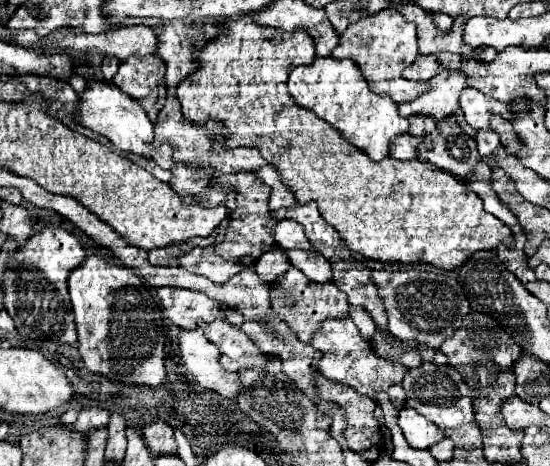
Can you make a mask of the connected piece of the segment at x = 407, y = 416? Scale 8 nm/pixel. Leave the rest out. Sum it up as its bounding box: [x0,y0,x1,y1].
[398,407,444,449]

